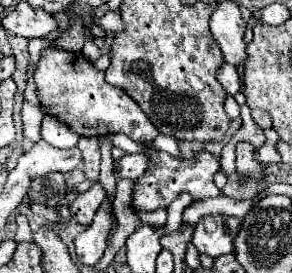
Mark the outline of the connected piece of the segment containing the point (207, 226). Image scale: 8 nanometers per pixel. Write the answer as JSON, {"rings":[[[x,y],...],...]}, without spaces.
{"rings":[[[203,217],[201,225],[195,225],[193,245],[199,253],[207,253],[209,257],[219,257],[233,251],[233,239],[241,229],[239,217]]]}

